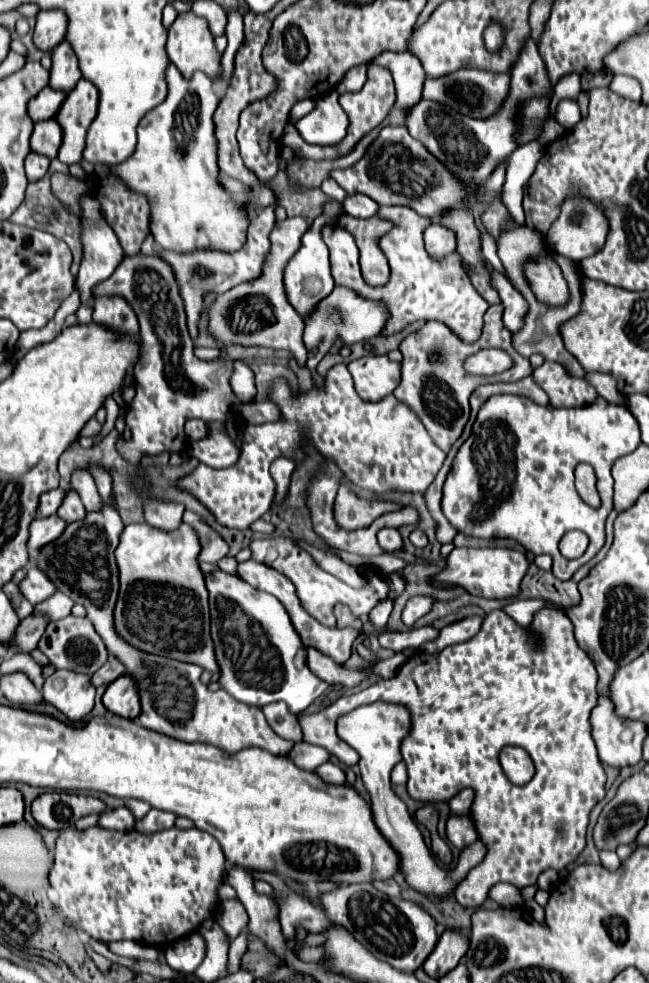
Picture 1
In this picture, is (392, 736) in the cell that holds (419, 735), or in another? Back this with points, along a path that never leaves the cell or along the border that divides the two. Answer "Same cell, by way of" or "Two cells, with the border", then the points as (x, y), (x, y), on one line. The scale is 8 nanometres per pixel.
Two cells, with the border (342, 717), (356, 708), (376, 702), (404, 706), (410, 715), (410, 729), (400, 744), (402, 761)

